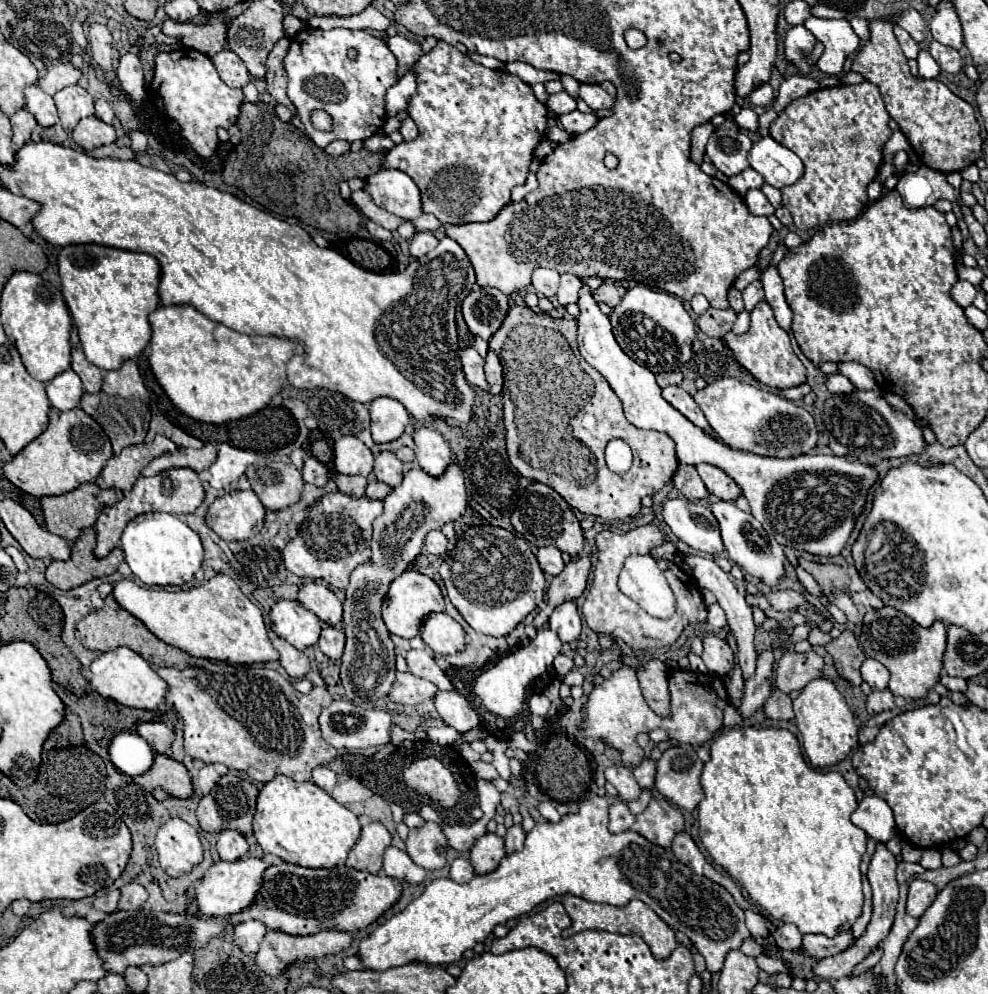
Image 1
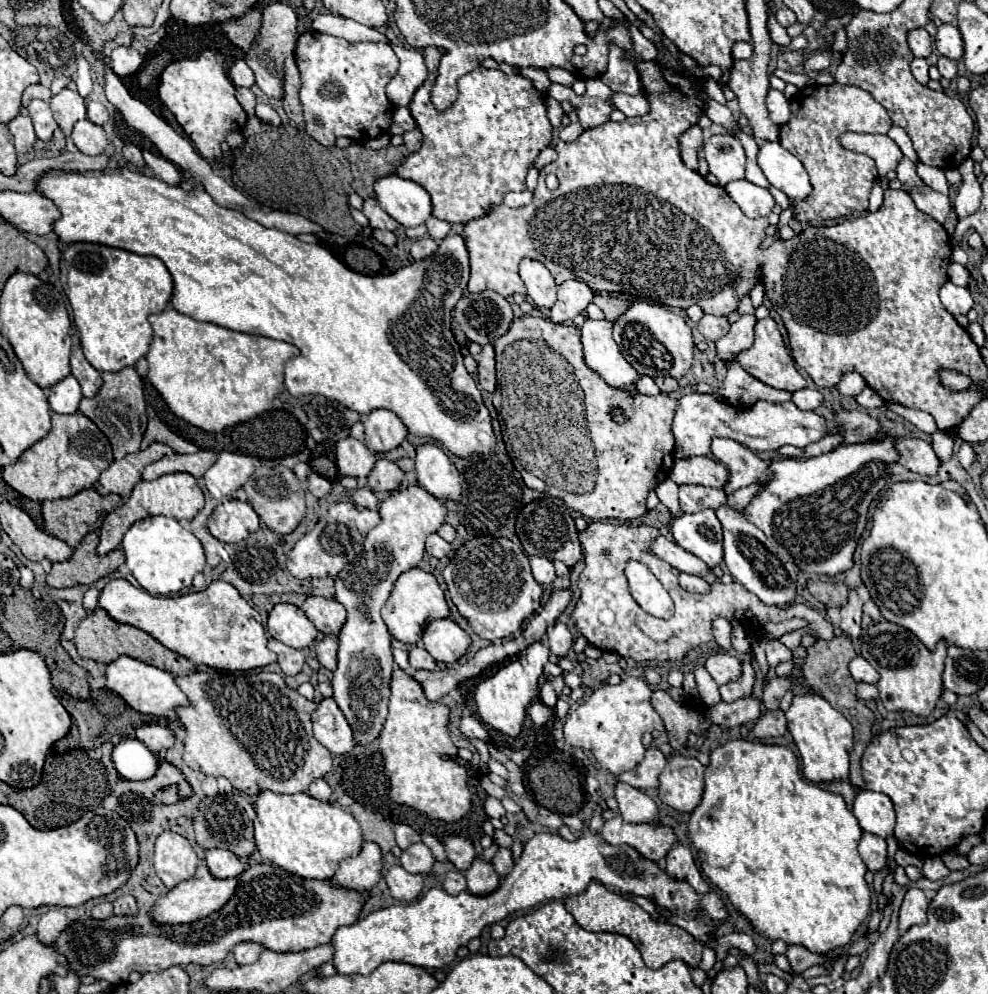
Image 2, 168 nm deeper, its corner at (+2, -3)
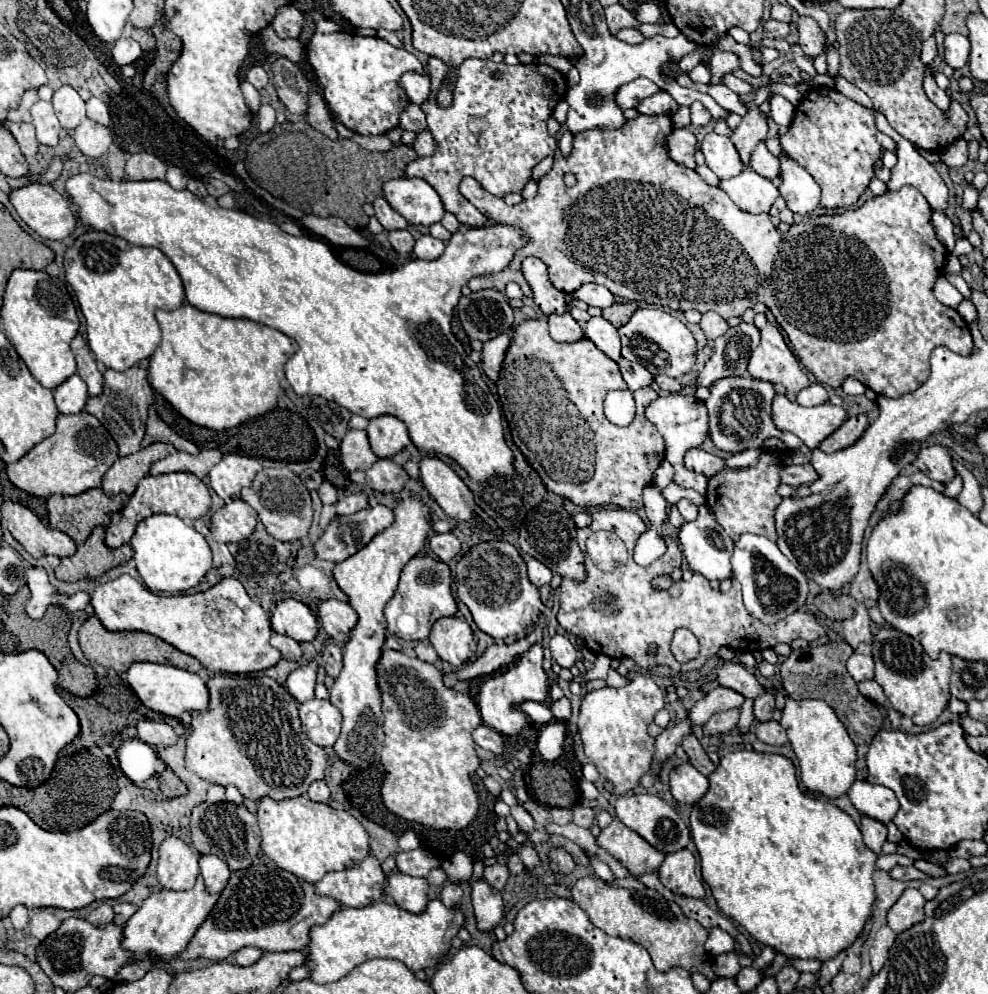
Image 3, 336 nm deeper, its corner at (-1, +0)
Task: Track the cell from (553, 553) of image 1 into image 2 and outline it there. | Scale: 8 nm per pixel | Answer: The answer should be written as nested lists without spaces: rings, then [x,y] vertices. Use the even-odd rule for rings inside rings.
[[[529,557],[531,561],[531,573],[535,577],[535,581],[539,585],[545,585],[545,583],[553,583],[555,579],[555,569],[553,569],[553,563],[545,557]]]

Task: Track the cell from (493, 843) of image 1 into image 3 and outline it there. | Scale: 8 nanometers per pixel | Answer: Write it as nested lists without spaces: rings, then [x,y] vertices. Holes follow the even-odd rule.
[[[484,878],[472,882],[472,904],[478,928],[484,932],[494,930],[504,916],[504,904],[500,892],[492,888]]]

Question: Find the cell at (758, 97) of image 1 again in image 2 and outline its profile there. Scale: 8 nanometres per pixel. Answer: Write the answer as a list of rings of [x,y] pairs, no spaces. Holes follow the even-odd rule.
[[[769,89],[767,109],[769,109],[771,121],[777,123],[777,125],[785,125],[785,121],[789,121],[789,117],[791,117],[791,113],[789,113],[789,101],[781,95],[781,91]]]

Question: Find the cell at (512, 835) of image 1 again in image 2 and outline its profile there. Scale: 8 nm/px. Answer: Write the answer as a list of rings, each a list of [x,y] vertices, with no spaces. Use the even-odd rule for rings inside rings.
[[[499,849],[497,855],[493,857],[493,867],[495,867],[495,873],[503,879],[511,869],[513,869],[513,859],[511,859],[511,851],[509,849]]]

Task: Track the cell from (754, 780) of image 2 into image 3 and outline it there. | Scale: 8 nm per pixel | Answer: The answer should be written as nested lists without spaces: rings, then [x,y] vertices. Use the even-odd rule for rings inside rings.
[[[736,750],[728,752],[720,758],[716,770],[708,776],[710,788],[708,792],[694,804],[692,814],[690,814],[690,832],[692,840],[696,844],[696,849],[702,864],[702,878],[704,882],[712,888],[712,894],[716,898],[718,908],[732,920],[736,920],[746,932],[756,938],[762,944],[772,946],[774,950],[782,952],[788,958],[818,958],[818,960],[830,960],[834,958],[840,950],[846,950],[852,946],[852,942],[858,938],[858,934],[864,928],[864,922],[872,914],[872,904],[876,900],[874,894],[874,864],[876,864],[876,854],[862,842],[862,832],[856,826],[856,822],[838,806],[834,806],[826,798],[818,798],[812,794],[806,794],[800,790],[798,780],[796,780],[796,768],[790,758],[780,756],[780,754],[764,754],[756,750]]]

